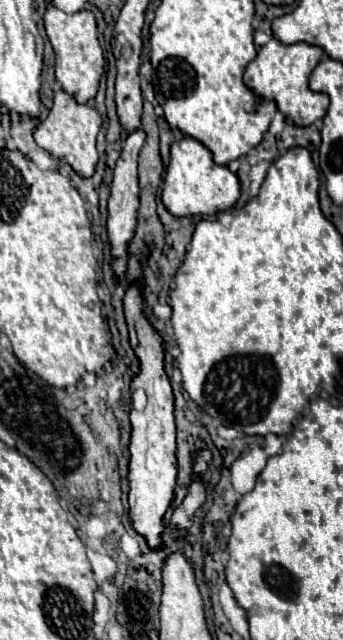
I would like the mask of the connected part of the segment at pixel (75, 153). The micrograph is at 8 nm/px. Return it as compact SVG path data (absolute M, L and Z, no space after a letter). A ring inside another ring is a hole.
M63 90L55 92L53 98L53 108L47 116L47 120L43 120L39 124L39 128L35 130L35 142L45 148L51 156L59 158L61 162L71 164L71 168L83 176L83 178L91 178L99 160L97 154L97 134L101 130L101 116L93 106L87 104L77 104L69 94L65 94Z

